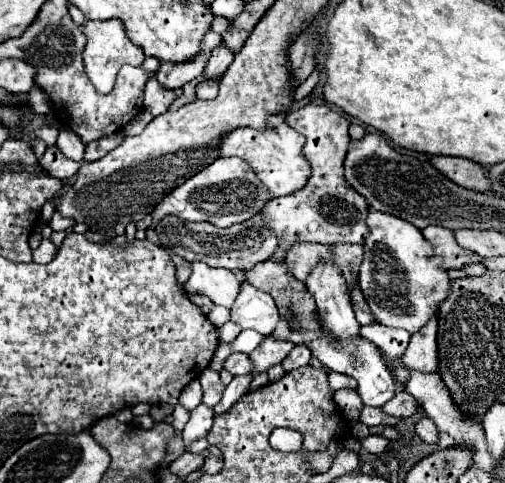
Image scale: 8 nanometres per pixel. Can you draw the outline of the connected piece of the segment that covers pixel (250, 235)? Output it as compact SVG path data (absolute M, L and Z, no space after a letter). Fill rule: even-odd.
M256 214L254 218L242 224L234 224L230 228L218 228L210 222L186 222L178 216L166 216L160 224L156 224L156 232L164 248L172 248L188 262L204 262L214 268L228 268L240 272L246 272L260 262L266 262L278 250L278 238L268 228L262 214Z

